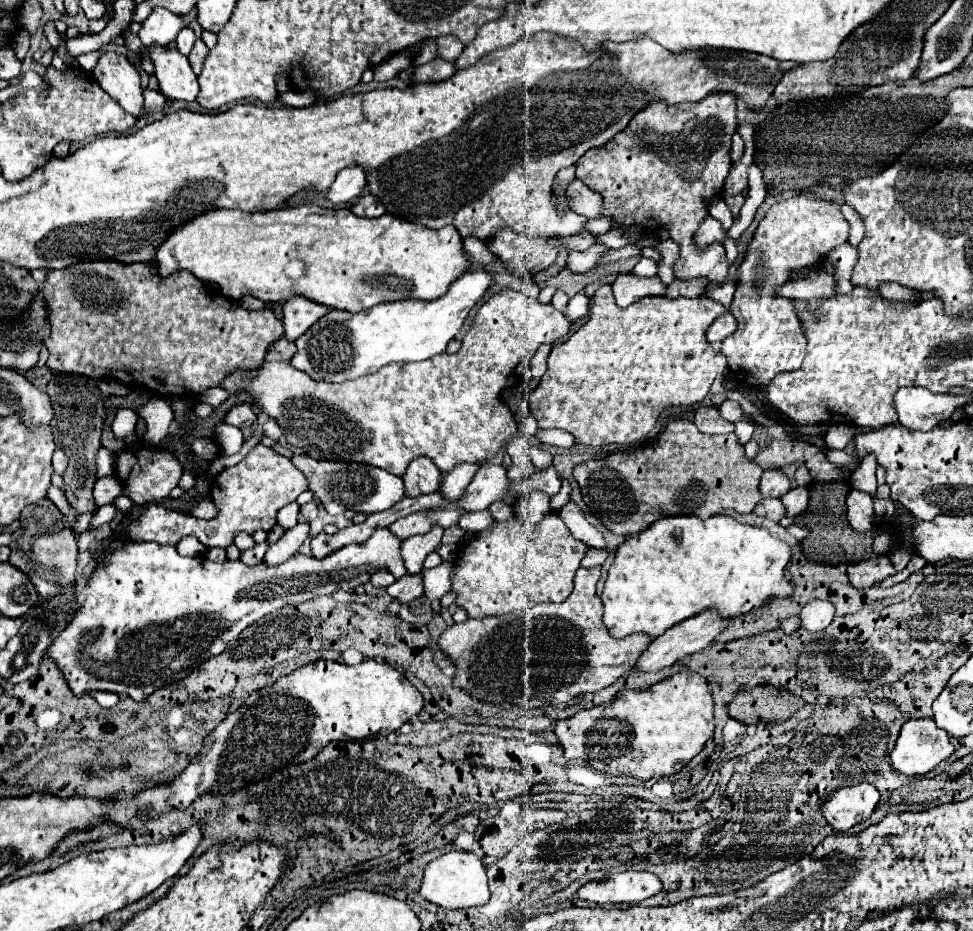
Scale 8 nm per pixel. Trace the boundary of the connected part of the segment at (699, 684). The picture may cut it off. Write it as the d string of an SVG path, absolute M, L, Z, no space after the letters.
M683 670L671 678L653 684L647 690L621 690L617 696L591 710L581 710L571 718L555 720L553 732L565 750L567 760L583 760L595 770L609 776L633 776L639 780L663 778L679 772L693 756L697 756L705 742L713 736L713 698L703 676Z

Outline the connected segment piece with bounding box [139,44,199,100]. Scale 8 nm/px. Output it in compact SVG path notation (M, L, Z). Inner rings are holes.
M159 44L141 46L141 56L147 56L155 66L159 88L171 100L195 100L199 92L197 76L191 70L187 56L177 48L165 48Z

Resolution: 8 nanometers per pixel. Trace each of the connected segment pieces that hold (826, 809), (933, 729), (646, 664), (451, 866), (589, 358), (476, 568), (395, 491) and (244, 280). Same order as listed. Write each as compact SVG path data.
M861 782L853 786L837 788L821 804L821 814L839 832L867 820L879 802L879 792L875 786Z
M921 718L921 720L907 720L899 732L897 744L891 752L891 764L897 772L905 776L921 776L933 770L939 762L947 760L955 752L953 744L949 742L949 734L941 728L935 726L931 718Z
M705 610L705 612L699 612L683 622L679 622L675 628L669 628L663 636L657 636L653 640L653 644L649 644L647 652L643 652L643 656L637 660L637 670L643 670L643 672L657 672L659 668L665 668L665 666L671 666L675 664L677 660L689 656L689 654L695 654L703 648L707 648L709 644L715 642L715 638L725 630L727 626L727 618L721 618L719 612L711 612L711 610Z
M447 852L435 860L431 860L425 868L423 874L423 884L419 894L433 902L439 904L447 910L457 910L457 908L469 908L469 906L481 906L489 900L489 884L487 884L487 870L481 862L481 858L473 852Z
M603 284L591 300L589 320L567 340L553 346L547 360L547 372L529 398L529 408L539 422L539 428L571 432L579 444L589 446L633 444L653 430L657 416L665 408L699 404L709 394L715 376L727 372L725 356L719 350L713 350L705 340L711 320L725 310L725 306L719 306L705 296L647 296L629 308L619 308L611 284Z
M557 512L545 514L543 520L537 522L535 532L529 532L527 528L529 526L513 514L505 522L491 522L483 532L477 532L471 540L459 544L451 572L451 592L455 592L455 604L463 608L469 618L503 616L517 610L529 610L539 602L563 602L573 592L575 572L581 568L581 560L589 546L571 536Z
M297 454L291 458L293 466L303 472L303 476L309 482L309 490L315 494L315 498L325 506L329 514L343 514L345 510L373 514L383 512L387 508L393 508L397 502L405 498L405 486L403 480L387 470L357 464L357 462L319 462L305 454Z
M301 204L255 214L215 210L197 216L191 224L183 224L183 228L177 228L167 238L167 244L159 248L153 264L159 268L159 274L171 274L181 268L189 270L199 280L225 288L225 296L233 300L251 294L263 302L283 302L289 296L301 294L331 308L361 312L395 300L437 300L455 280L471 270L473 262L463 248L463 238L453 226L433 230L391 214L369 220L355 216L349 208L339 210Z

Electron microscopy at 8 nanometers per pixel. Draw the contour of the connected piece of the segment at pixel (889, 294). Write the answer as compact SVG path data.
M885 282L879 286L879 292L887 298L887 300L903 300L903 302L917 302L917 292L911 288L905 288L901 284L893 284L893 282Z

